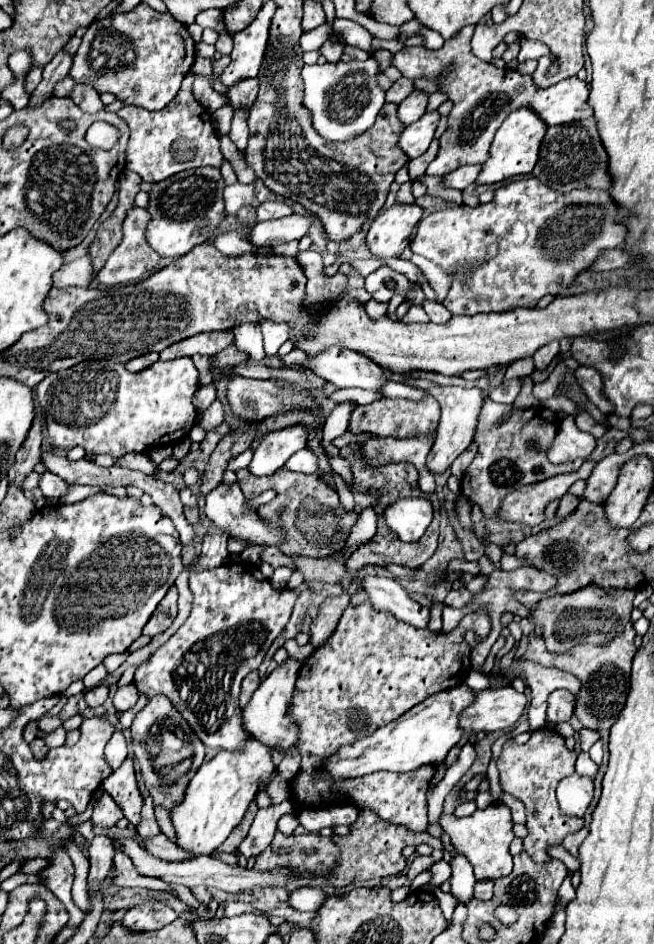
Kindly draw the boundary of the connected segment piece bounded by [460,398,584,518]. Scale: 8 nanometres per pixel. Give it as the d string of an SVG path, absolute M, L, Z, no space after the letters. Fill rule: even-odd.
M484 398L482 410L480 410L480 420L478 420L474 436L474 440L480 444L480 448L478 448L476 458L466 468L466 472L460 480L460 490L466 496L466 500L474 502L484 512L486 518L494 516L494 510L498 510L498 502L502 502L502 498L510 490L516 490L524 484L538 482L540 476L542 476L542 480L546 480L546 478L552 478L558 474L576 472L584 462L584 460L574 460L574 462L566 462L566 464L558 464L558 466L548 462L546 450L558 432L556 412L542 408L542 406L528 408L528 410L516 410L508 422L498 424L498 420L510 410L512 410L512 406L496 404L490 398ZM530 438L536 438L540 442L540 446L542 446L540 452L526 450L526 442Z

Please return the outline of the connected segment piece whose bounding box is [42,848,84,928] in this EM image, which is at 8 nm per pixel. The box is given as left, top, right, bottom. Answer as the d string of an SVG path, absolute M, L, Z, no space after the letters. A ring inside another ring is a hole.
M54 848L54 862L42 872L44 880L46 880L46 886L64 902L64 906L68 908L70 912L70 922L68 926L78 926L84 918L82 910L72 902L72 896L70 896L70 888L72 888L72 882L74 882L74 864L68 856L68 852L64 848Z

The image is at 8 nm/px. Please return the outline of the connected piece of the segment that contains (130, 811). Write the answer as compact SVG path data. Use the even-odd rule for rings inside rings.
M126 758L120 768L116 768L104 782L102 788L118 802L118 806L124 810L124 816L130 820L130 824L136 826L140 820L140 808L142 808L142 794L136 784L136 772L132 758Z

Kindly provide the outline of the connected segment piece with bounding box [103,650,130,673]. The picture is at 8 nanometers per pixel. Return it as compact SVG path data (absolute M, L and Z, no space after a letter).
M128 650L122 654L111 654L104 659L103 664L105 665L107 671L112 673L126 661L129 654Z

